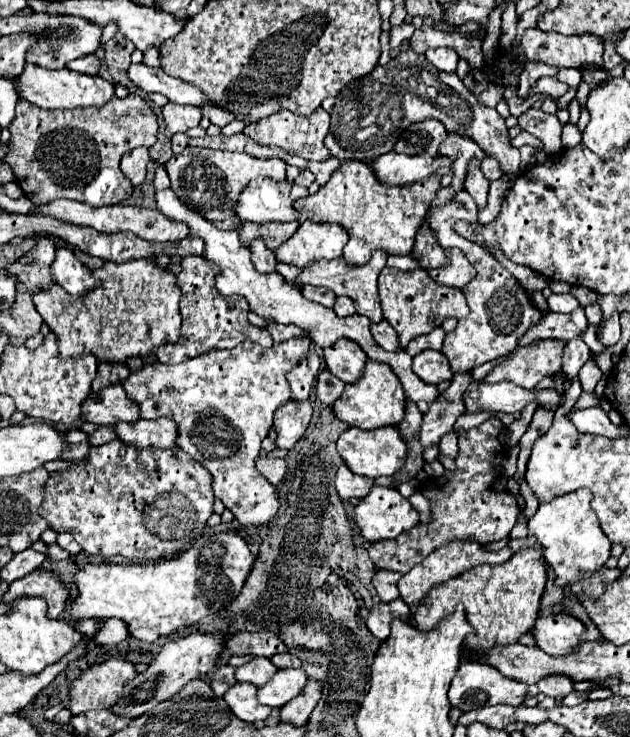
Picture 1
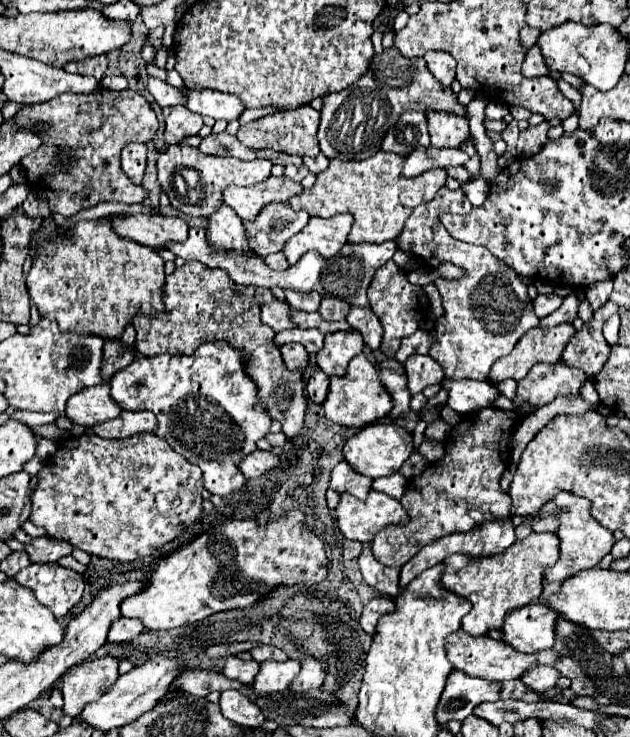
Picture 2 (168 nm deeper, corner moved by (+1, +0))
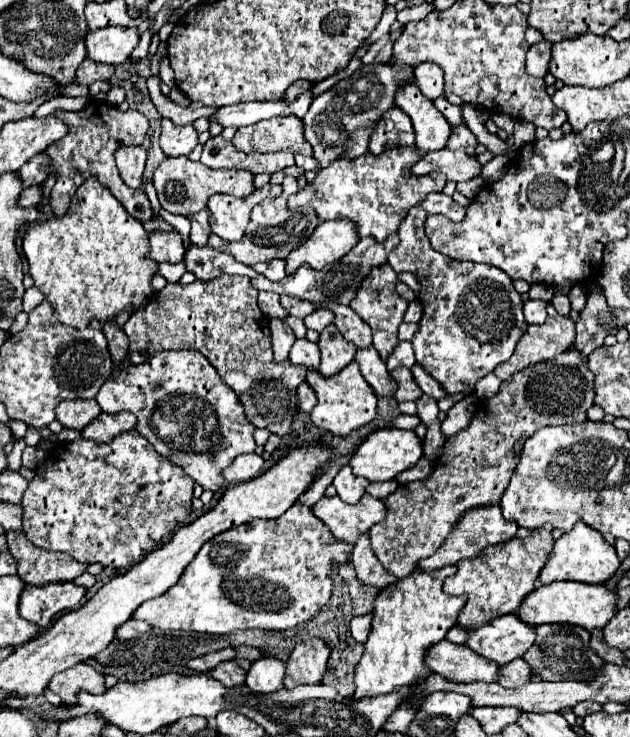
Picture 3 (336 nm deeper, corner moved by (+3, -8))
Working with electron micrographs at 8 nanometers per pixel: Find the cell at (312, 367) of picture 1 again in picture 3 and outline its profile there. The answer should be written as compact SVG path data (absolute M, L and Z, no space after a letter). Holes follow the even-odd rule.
M270 318L268 320L270 328L270 338L272 338L272 348L274 348L274 358L276 362L282 362L288 358L288 352L296 340L294 332L288 328L286 320L282 318Z

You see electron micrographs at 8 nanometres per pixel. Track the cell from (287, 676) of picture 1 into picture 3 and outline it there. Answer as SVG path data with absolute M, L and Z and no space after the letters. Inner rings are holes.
M264 654L264 658L252 662L250 670L246 672L246 686L254 692L254 694L270 694L270 692L278 692L284 688L282 680L284 680L284 672L286 666L284 662L280 662L274 656Z

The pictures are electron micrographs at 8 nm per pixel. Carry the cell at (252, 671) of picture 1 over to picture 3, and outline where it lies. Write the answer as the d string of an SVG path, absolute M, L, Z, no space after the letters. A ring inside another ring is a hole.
M228 660L228 662L222 662L220 666L212 668L212 670L210 670L210 676L216 678L216 680L218 680L220 684L224 684L226 688L234 688L234 686L244 684L246 672L236 664L236 660Z

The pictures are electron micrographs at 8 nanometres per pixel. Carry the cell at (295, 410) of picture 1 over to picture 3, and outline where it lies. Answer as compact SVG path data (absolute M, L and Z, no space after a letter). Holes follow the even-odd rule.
M218 276L208 282L196 280L188 286L178 284L178 282L166 284L160 292L152 294L146 308L136 310L124 324L124 332L130 340L128 358L132 364L142 364L160 350L180 350L180 348L198 350L216 368L220 378L224 378L224 384L228 384L236 392L236 396L240 398L240 404L244 406L248 420L256 428L266 428L272 434L286 436L290 430L296 406L298 406L296 388L300 382L304 382L306 368L296 366L290 360L288 362L274 360L266 316L260 312L256 304L256 296L258 296L258 290L252 288L248 278L244 276Z

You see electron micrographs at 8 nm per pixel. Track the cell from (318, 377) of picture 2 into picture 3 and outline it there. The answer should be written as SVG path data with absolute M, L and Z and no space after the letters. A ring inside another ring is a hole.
M302 382L298 386L298 394L296 396L298 396L298 406L300 406L302 412L310 412L316 406L316 396L314 396L314 392L310 390L310 386L306 382Z

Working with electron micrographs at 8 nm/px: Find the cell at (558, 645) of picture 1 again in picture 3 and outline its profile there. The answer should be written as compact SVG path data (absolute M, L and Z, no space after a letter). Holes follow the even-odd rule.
M506 614L486 622L480 628L466 628L470 646L478 656L504 666L514 658L524 656L524 652L534 644L534 626L524 624L516 614Z

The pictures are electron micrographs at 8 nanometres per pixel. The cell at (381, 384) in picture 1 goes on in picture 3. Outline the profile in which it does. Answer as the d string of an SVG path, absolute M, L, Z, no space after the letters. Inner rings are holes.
M350 362L344 370L340 370L336 376L322 376L318 370L308 368L306 382L314 390L318 404L312 408L310 418L312 422L322 430L330 434L346 436L352 430L368 424L376 416L376 394L360 374L360 368L356 362Z

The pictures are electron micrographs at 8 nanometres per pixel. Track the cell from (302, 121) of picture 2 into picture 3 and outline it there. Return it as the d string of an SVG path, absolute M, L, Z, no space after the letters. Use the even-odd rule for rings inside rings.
M284 116L284 118L272 118L272 120L262 120L252 126L244 126L236 130L236 136L232 138L232 144L242 150L242 152L278 152L286 150L292 154L304 154L312 156L312 146L304 140L304 130L302 130L302 120L296 116Z

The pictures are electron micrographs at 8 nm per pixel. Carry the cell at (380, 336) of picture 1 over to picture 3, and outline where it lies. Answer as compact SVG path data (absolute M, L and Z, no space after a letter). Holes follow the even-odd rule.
M332 304L328 308L334 312L334 326L338 328L338 332L348 342L356 344L358 348L372 346L372 330L370 330L370 326L350 306Z

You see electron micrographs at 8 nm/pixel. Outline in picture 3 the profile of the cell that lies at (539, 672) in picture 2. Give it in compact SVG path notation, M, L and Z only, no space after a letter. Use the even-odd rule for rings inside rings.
M516 658L514 662L508 662L506 666L500 668L500 674L498 674L498 684L502 684L504 688L514 688L514 686L522 686L526 682L530 682L530 666L522 660L522 658Z

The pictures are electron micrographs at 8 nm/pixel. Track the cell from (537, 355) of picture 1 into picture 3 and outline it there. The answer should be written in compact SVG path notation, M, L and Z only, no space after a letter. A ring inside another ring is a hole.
M548 304L548 318L540 326L528 326L528 330L522 334L512 358L504 362L504 366L498 366L494 374L500 380L508 380L514 372L526 368L528 364L544 362L560 352L566 352L572 348L576 330L574 320L570 316L562 316L554 310L552 304Z

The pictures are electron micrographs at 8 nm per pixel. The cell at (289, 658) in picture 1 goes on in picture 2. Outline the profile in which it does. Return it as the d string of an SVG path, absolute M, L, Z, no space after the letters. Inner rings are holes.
M264 644L258 646L258 648L254 648L254 650L250 650L250 654L252 654L252 658L256 662L266 662L266 660L284 662L284 660L288 660L288 656L282 650L278 650L276 646L264 646Z

